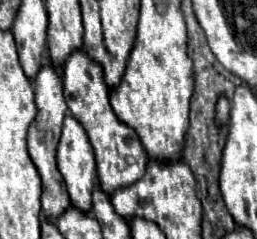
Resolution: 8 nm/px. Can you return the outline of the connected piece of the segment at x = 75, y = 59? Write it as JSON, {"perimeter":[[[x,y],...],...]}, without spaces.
{"perimeter":[[[84,48],[76,50],[68,58],[62,82],[64,82],[64,98],[68,104],[68,110],[80,122],[80,126],[84,128],[84,132],[94,148],[96,166],[98,166],[98,180],[100,180],[102,192],[106,192],[110,196],[112,192],[138,182],[146,172],[148,156],[140,144],[138,134],[130,126],[122,124],[116,118],[114,110],[110,108],[108,88],[104,84],[102,68],[86,54]]]}

